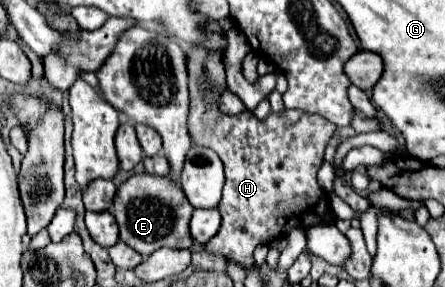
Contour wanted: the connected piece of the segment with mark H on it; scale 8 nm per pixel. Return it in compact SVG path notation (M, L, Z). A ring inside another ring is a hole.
M189 47L187 69L191 95L189 135L195 145L209 147L219 155L227 177L223 199L217 207L223 223L219 233L205 245L205 251L253 267L255 247L283 239L299 227L333 225L329 201L317 183L317 171L335 125L319 115L291 109L283 109L281 113L271 111L265 121L259 121L253 113L225 115L219 109L219 99L227 91L221 49L205 51L205 47ZM311 211L315 211L315 219L299 219Z

